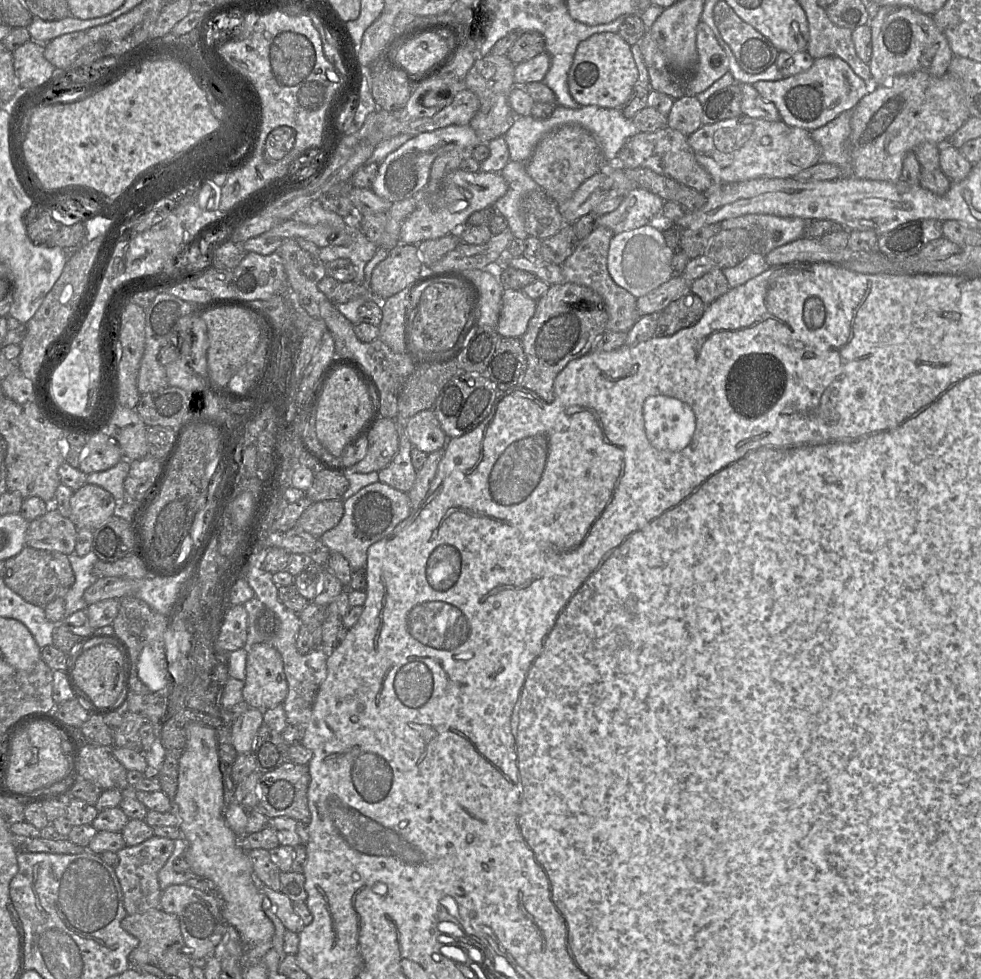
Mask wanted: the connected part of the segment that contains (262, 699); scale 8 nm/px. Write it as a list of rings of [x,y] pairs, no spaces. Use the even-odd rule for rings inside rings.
[[[268,644],[249,646],[242,695],[249,707],[261,711],[283,704],[288,684],[282,657],[274,647]]]

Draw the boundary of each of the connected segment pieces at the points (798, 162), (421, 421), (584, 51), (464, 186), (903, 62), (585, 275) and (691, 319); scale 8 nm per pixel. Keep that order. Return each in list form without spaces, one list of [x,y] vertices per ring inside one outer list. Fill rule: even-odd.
[[[739,115],[709,125],[702,125],[688,137],[697,162],[712,176],[715,183],[734,183],[756,178],[789,178],[820,161],[821,150],[810,131],[786,124]]]
[[[426,409],[405,420],[405,432],[413,447],[432,453],[444,449],[448,438],[433,409]]]
[[[603,32],[582,41],[568,74],[569,92],[581,106],[622,108],[638,83],[638,69],[631,46],[618,32]]]
[[[459,168],[445,178],[438,192],[427,192],[425,187],[424,191],[412,196],[416,199],[416,208],[401,225],[399,243],[418,245],[425,240],[458,232],[472,213],[492,206],[506,194],[507,189],[507,182],[501,173],[466,172]]]
[[[882,6],[876,15],[870,19],[872,33],[872,57],[868,63],[871,75],[876,85],[891,86],[891,80],[899,75],[921,71],[934,77],[943,77],[954,57],[944,34],[937,28],[932,16],[905,6]]]
[[[596,227],[587,238],[579,242],[574,252],[561,265],[562,275],[564,282],[589,287],[602,297],[608,314],[607,331],[627,333],[639,320],[641,314],[637,308],[637,298],[617,285],[608,272],[607,258],[613,236],[614,232],[609,228]]]
[[[688,291],[660,312],[655,335],[671,336],[683,328],[694,325],[703,316],[706,306],[698,295]]]

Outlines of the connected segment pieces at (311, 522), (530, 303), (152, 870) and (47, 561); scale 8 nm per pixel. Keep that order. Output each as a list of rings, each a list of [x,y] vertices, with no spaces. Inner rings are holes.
[[[324,500],[313,502],[299,517],[296,527],[317,539],[334,528],[344,513],[344,500]]]
[[[521,290],[503,291],[501,312],[496,327],[501,337],[521,338],[534,315],[537,301],[526,296]]]
[[[153,836],[133,847],[124,847],[117,852],[119,863],[114,868],[123,891],[124,907],[127,914],[144,913],[151,909],[160,909],[162,889],[159,886],[158,873],[174,850],[174,840]]]
[[[28,546],[4,561],[3,580],[25,601],[40,607],[53,600],[59,588],[51,553]]]

